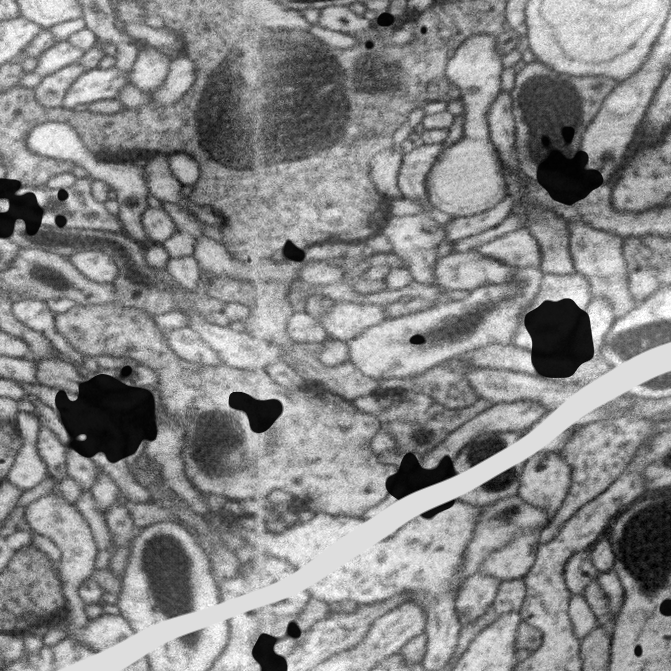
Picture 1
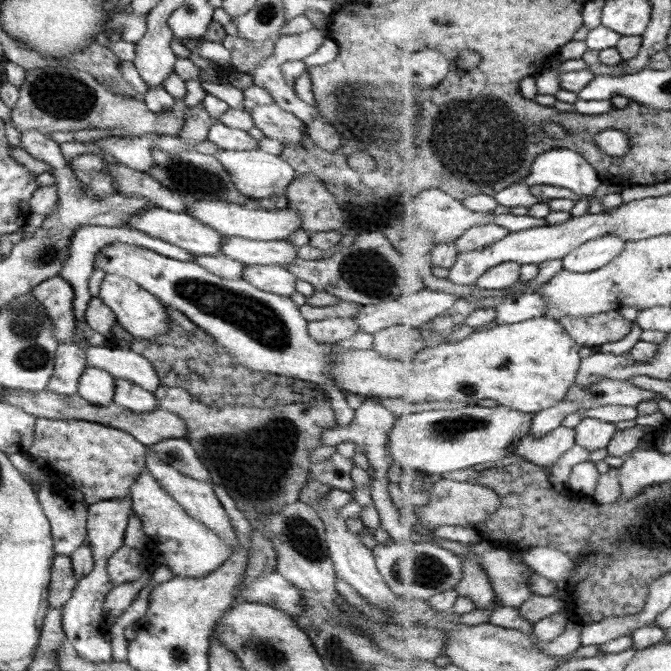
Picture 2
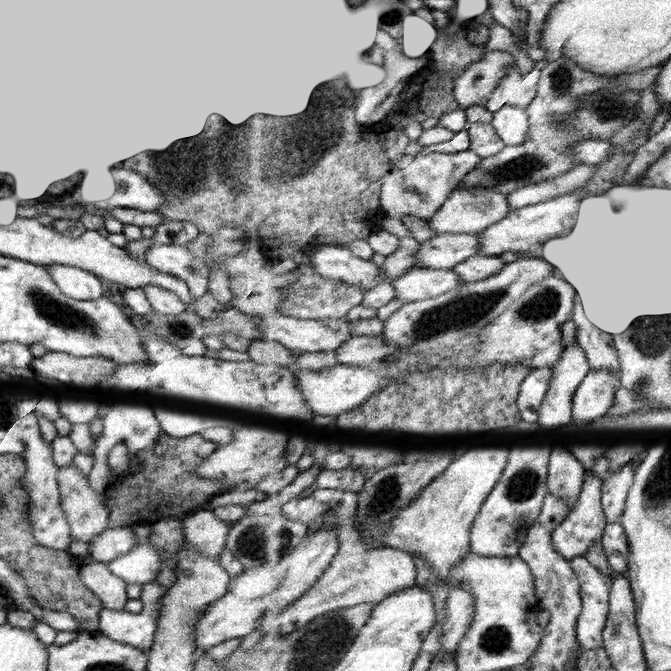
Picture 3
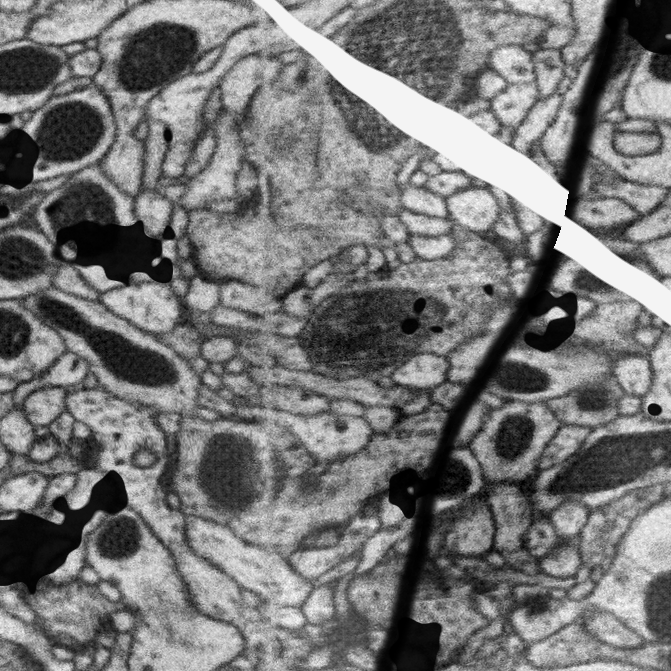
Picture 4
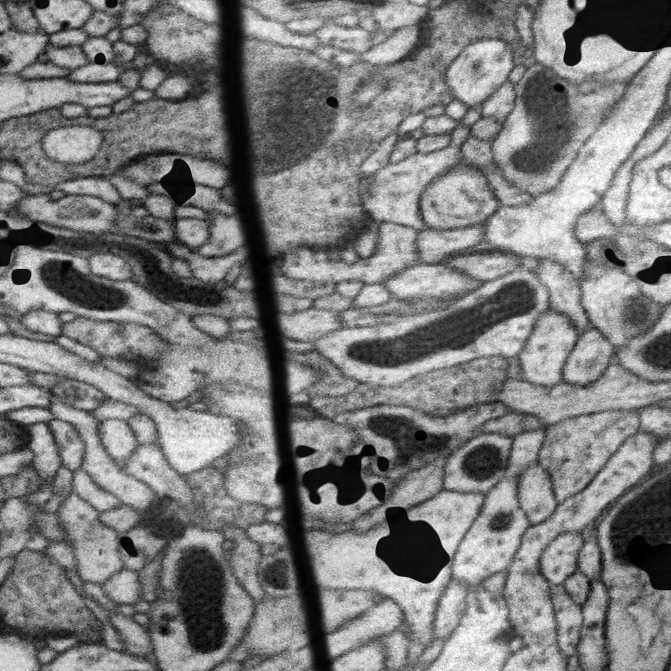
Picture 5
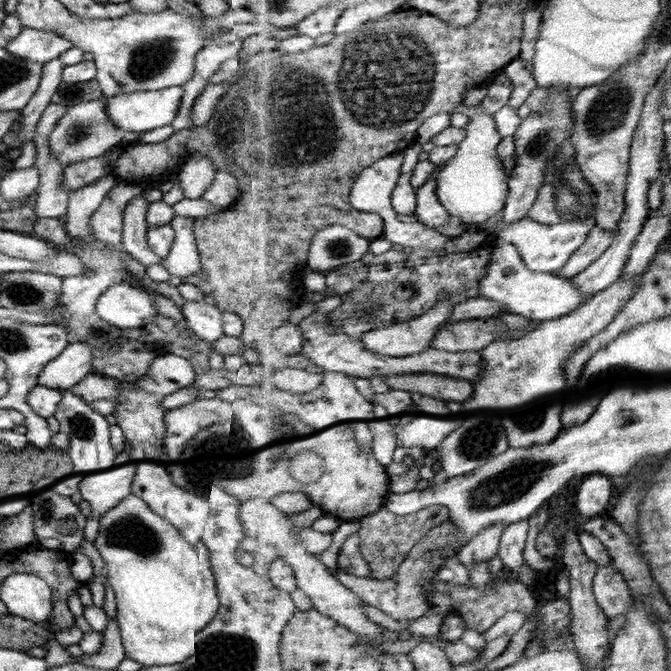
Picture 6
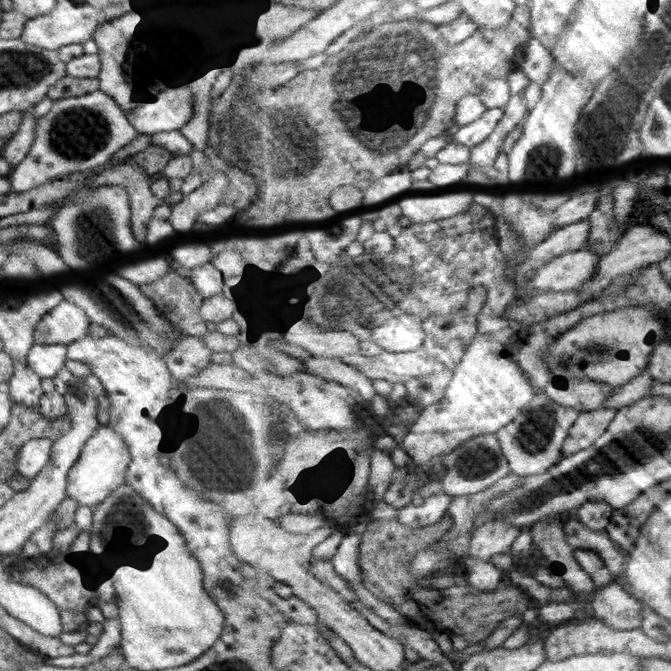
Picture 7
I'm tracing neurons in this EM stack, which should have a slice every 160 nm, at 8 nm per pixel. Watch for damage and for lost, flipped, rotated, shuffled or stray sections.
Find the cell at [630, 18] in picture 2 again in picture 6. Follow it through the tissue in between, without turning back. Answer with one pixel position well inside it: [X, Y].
[141, 53]

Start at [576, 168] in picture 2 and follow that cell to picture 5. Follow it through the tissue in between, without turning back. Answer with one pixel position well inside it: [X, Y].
[130, 180]

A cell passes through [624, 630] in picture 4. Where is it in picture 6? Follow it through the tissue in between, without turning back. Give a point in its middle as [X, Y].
[614, 595]

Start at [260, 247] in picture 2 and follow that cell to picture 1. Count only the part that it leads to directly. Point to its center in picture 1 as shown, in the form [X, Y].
[462, 227]

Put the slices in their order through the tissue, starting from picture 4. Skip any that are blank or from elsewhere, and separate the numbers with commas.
4, 7, 6, 1, 5, 3, 2

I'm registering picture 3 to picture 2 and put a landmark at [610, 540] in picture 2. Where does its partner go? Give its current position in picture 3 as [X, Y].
[69, 520]

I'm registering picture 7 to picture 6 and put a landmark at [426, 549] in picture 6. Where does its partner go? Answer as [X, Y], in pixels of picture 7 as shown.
[426, 557]

